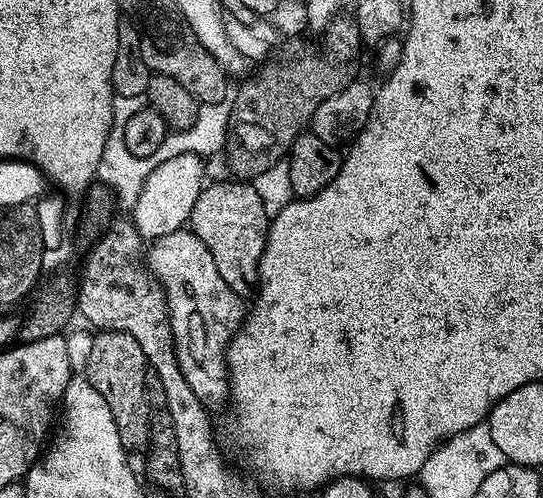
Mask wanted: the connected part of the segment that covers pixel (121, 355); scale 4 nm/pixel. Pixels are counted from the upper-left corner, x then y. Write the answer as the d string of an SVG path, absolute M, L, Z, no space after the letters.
M103 332L90 344L90 357L86 360L84 375L96 391L103 396L104 402L108 402L112 410L112 418L116 418L116 430L120 434L120 442L126 447L127 453L135 454L141 450L149 449L152 443L150 437L150 404L146 401L146 372L148 376L148 365L144 350L140 350L140 342L132 338L127 332Z

